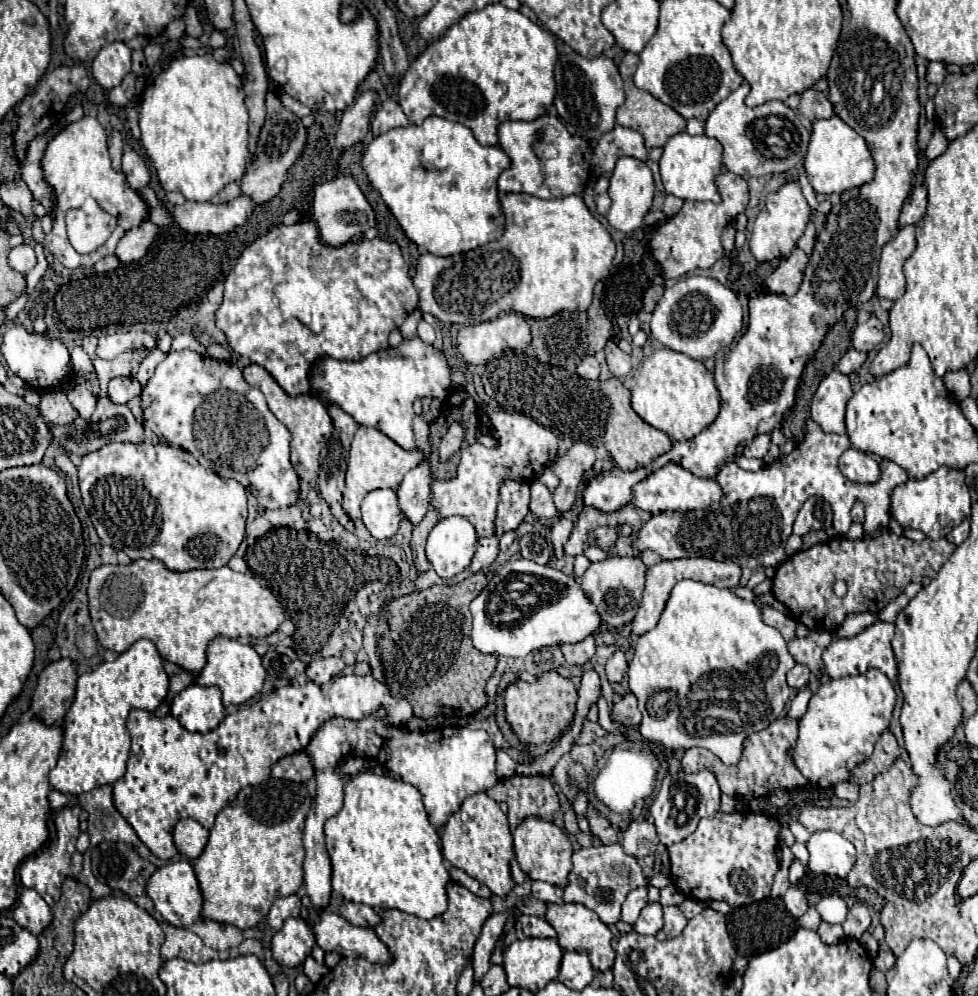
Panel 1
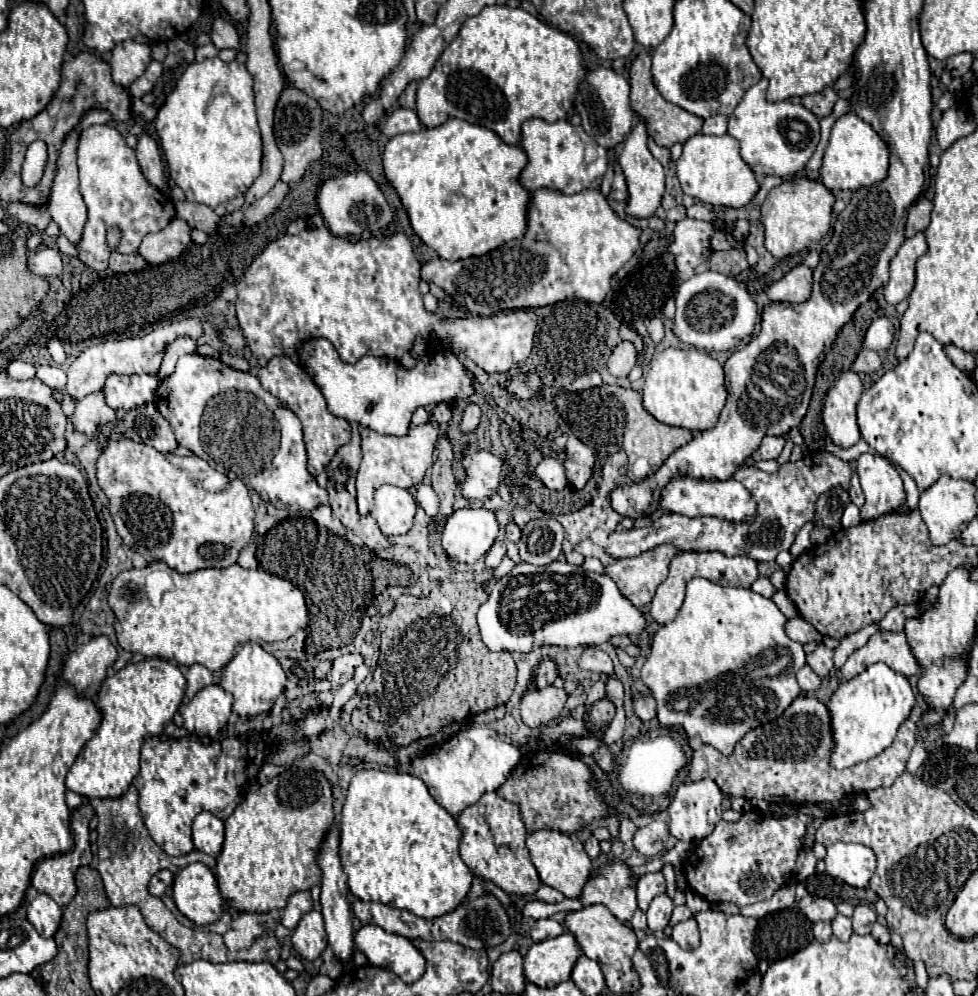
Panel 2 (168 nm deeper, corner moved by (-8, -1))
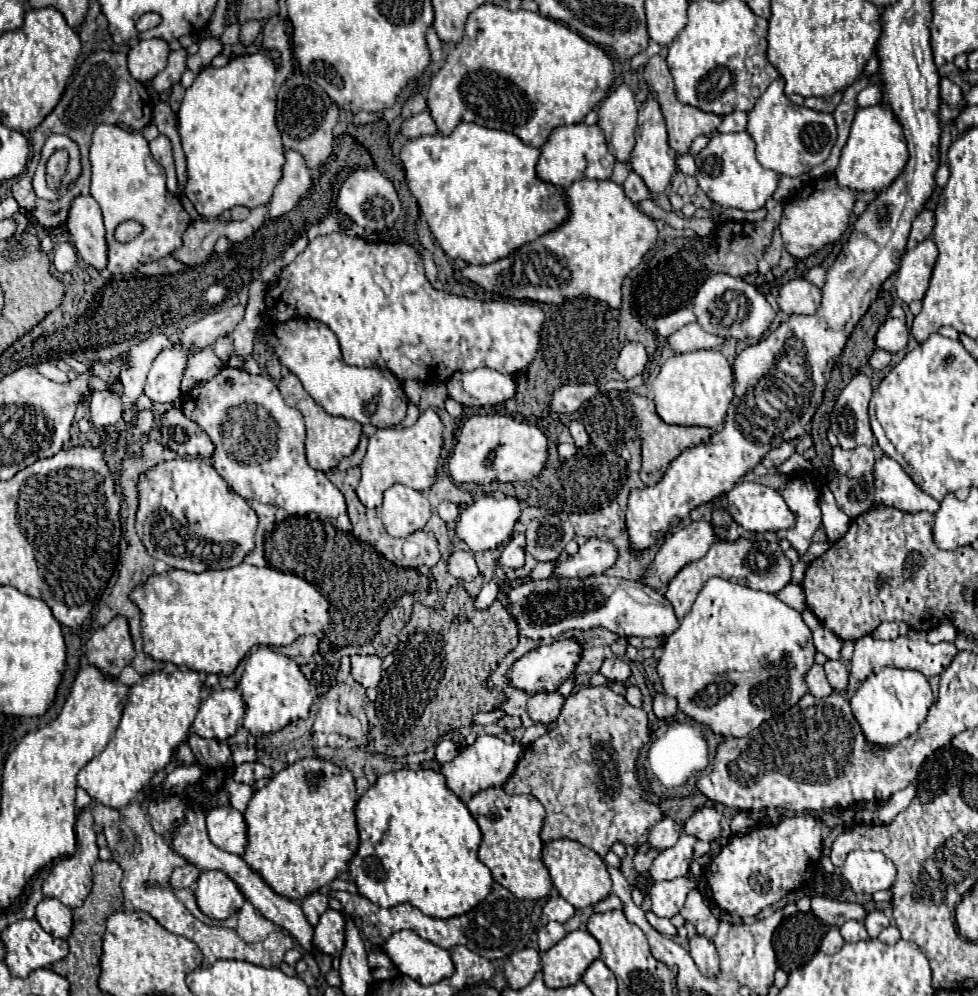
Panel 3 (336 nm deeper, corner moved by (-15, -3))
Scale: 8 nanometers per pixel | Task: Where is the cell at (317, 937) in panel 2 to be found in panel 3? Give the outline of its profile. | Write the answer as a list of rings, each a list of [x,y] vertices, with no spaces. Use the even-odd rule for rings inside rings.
[[[328,908],[314,928],[312,944],[320,954],[338,956],[344,946],[344,914]]]

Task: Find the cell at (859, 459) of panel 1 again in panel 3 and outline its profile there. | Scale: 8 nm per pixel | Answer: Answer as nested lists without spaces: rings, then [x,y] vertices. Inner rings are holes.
[[[882,456],[874,464],[874,504],[892,506],[902,512],[936,512],[938,500],[922,492],[902,466],[890,456]]]

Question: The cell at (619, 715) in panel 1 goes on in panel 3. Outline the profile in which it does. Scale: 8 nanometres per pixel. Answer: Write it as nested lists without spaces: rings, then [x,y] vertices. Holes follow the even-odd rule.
[[[656,694],[652,706],[654,706],[654,714],[656,714],[656,718],[660,718],[660,720],[664,720],[664,718],[672,718],[672,716],[678,712],[678,708],[676,708],[676,700],[670,698],[670,696],[666,696],[666,694]]]

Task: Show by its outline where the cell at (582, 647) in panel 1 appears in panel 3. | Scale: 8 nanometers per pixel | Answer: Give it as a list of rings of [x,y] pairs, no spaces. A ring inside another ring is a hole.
[[[612,658],[612,660],[604,660],[600,674],[604,674],[610,682],[626,682],[630,678],[630,668],[626,660]]]

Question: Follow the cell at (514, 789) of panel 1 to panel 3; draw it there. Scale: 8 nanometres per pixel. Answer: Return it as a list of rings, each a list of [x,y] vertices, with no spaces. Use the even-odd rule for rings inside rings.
[[[606,686],[580,688],[576,694],[566,698],[566,704],[558,720],[550,726],[550,732],[540,736],[534,744],[526,746],[522,760],[514,774],[506,780],[504,792],[510,796],[532,794],[546,808],[544,826],[540,832],[542,842],[556,838],[570,838],[588,848],[598,856],[606,856],[614,842],[638,846],[648,838],[650,828],[662,820],[662,812],[654,802],[642,798],[644,788],[636,778],[636,756],[648,742],[648,718],[642,708],[630,706],[624,696],[614,694]]]

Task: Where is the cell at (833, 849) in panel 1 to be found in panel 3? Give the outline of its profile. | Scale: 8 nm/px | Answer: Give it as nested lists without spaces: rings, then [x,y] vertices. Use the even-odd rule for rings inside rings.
[[[854,850],[846,856],[842,876],[850,882],[854,892],[874,894],[888,890],[896,878],[896,868],[882,852]]]

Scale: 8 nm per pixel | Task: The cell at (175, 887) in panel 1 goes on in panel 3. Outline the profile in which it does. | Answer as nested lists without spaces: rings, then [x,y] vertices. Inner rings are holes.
[[[216,870],[200,872],[194,896],[198,908],[214,920],[230,918],[246,902],[236,884],[228,876],[224,876],[224,872]]]

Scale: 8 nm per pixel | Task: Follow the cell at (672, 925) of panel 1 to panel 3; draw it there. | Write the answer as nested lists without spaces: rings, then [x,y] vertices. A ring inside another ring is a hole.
[[[700,934],[690,938],[690,956],[696,962],[696,966],[700,968],[700,972],[704,972],[704,976],[716,976],[718,952],[710,938],[700,936]]]

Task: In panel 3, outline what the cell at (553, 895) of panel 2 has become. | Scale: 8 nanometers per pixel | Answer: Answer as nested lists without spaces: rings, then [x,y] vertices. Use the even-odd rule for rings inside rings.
[[[552,894],[542,910],[542,922],[550,922],[550,920],[556,920],[556,922],[566,922],[568,918],[572,918],[576,912],[576,908],[572,904],[568,904],[562,896],[558,894]]]

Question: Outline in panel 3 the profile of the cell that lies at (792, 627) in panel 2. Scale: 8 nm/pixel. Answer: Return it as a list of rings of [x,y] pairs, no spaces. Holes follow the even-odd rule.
[[[824,626],[812,630],[812,638],[814,638],[816,650],[822,652],[826,658],[830,658],[830,660],[838,660],[840,658],[842,640],[836,638],[832,632],[828,632]]]

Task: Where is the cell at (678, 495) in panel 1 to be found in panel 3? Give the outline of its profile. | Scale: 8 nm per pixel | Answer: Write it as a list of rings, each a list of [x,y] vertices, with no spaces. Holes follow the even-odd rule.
[[[738,482],[730,492],[726,492],[724,496],[718,496],[714,500],[712,510],[726,510],[734,518],[736,524],[740,524],[744,530],[750,530],[750,532],[782,530],[782,528],[790,528],[794,524],[794,516],[788,510],[788,506],[784,504],[782,496],[776,490],[766,488],[762,484]]]

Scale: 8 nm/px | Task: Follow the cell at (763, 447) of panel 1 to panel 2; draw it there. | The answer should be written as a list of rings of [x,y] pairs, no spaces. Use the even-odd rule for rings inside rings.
[[[765,436],[761,446],[753,452],[753,460],[771,460],[771,458],[779,458],[781,450],[785,446],[785,438],[783,436]]]

